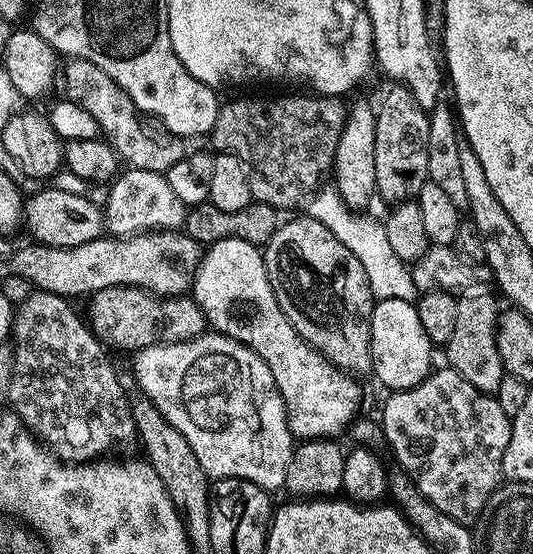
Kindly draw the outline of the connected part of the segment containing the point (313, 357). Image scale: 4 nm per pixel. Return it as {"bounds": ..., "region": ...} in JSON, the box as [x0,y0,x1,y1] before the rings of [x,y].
{"bounds":[193,239,359,441],"region":[[[226,239],[210,244],[205,254],[198,260],[193,280],[193,298],[195,304],[203,310],[208,324],[218,334],[228,335],[230,339],[243,343],[257,357],[261,357],[269,365],[273,373],[273,381],[283,398],[287,410],[287,424],[296,440],[306,441],[316,437],[335,437],[338,431],[346,432],[349,424],[356,418],[359,410],[359,387],[354,378],[340,371],[338,367],[325,358],[320,351],[314,351],[293,329],[293,325],[281,313],[281,305],[277,305],[277,297],[273,293],[273,285],[269,285],[269,273],[263,260],[263,251],[249,241]]]}

